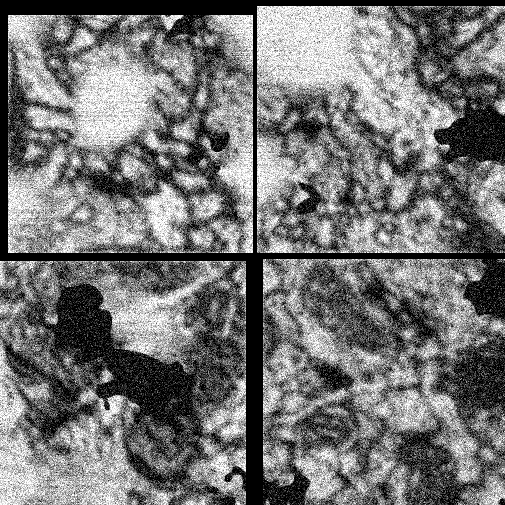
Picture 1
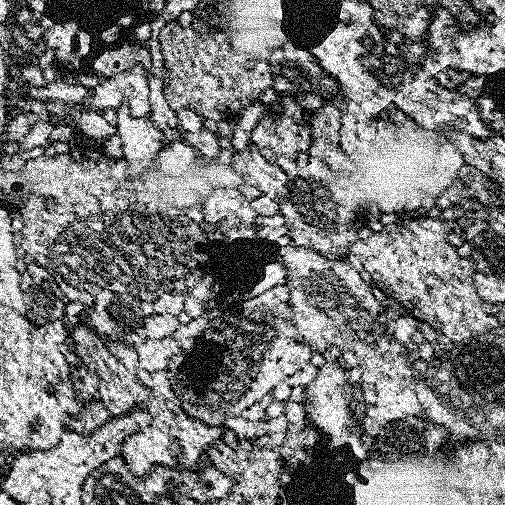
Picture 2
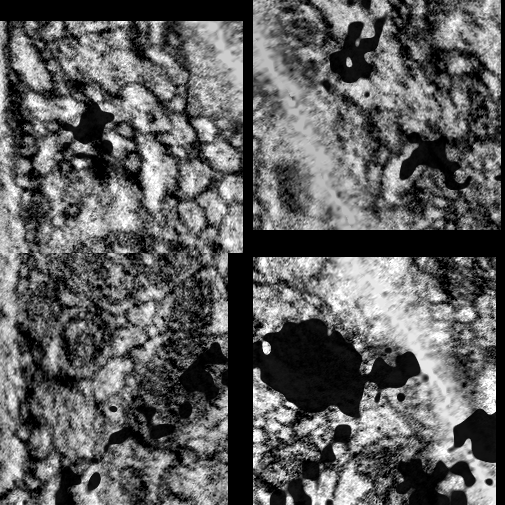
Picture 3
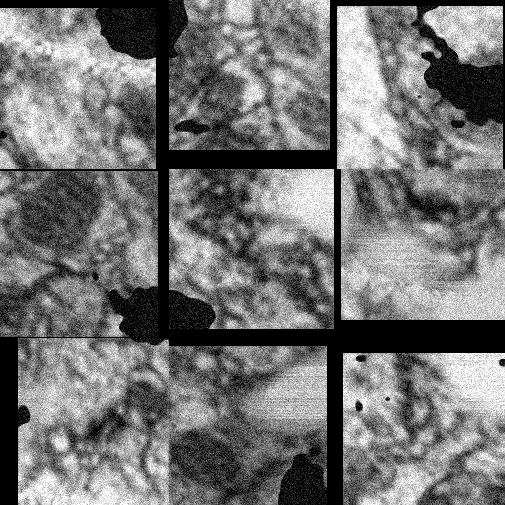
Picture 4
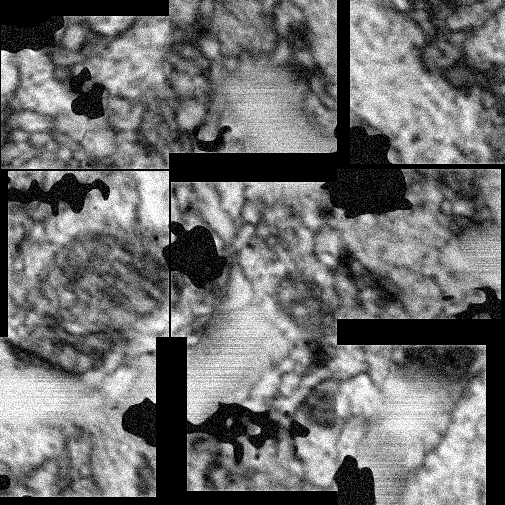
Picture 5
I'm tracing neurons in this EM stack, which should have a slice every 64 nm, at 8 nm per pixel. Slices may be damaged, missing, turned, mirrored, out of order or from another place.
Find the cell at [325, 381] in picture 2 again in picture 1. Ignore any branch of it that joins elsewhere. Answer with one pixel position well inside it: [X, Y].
[351, 464]

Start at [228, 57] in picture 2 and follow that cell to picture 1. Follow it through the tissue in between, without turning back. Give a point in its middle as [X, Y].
[246, 109]

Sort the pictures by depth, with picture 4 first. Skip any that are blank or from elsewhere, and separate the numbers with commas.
4, 2, 3, 1, 5

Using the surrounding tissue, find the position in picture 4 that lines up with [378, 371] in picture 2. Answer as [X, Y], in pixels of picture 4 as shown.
[178, 395]

